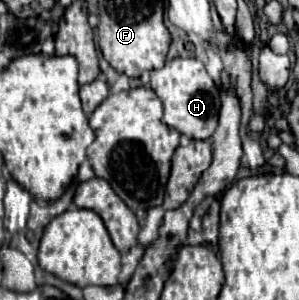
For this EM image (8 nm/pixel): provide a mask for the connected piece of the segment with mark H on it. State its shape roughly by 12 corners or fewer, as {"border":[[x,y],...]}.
{"border":[[198,59],[150,71],[162,121],[210,139],[220,91]]}

